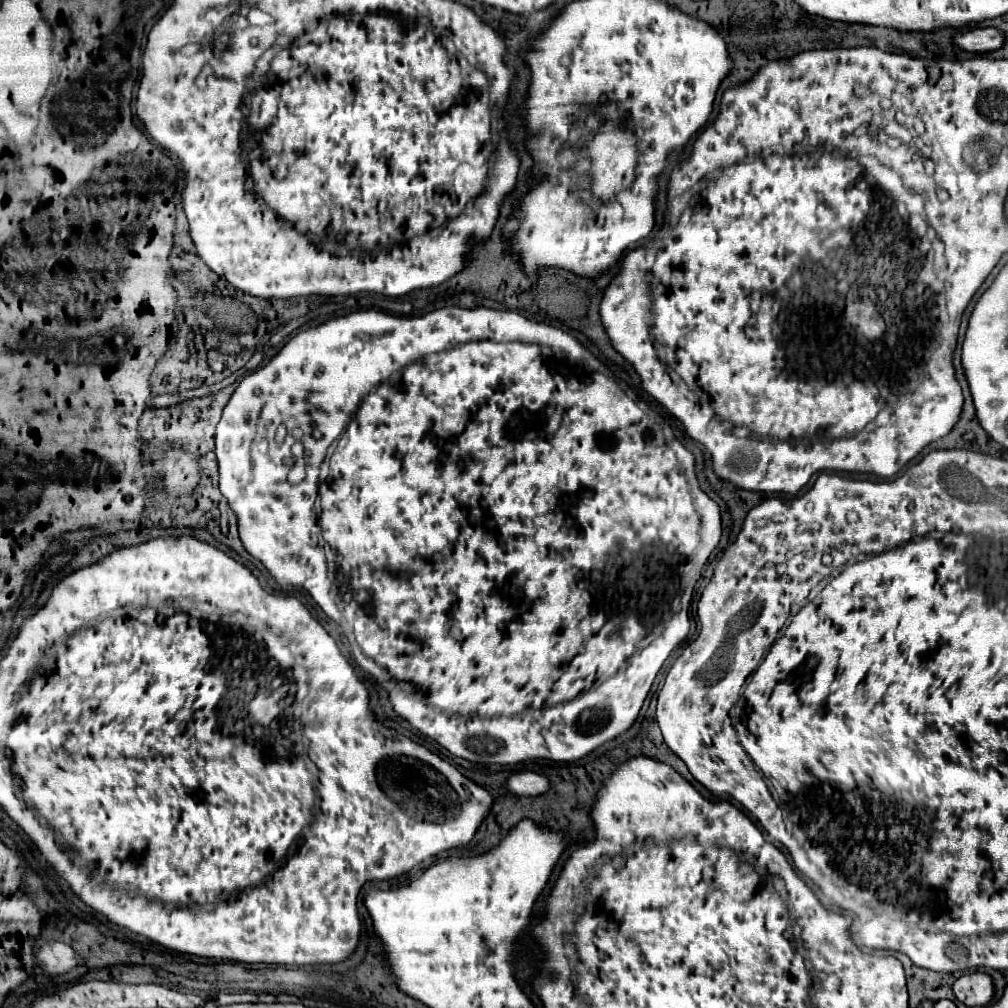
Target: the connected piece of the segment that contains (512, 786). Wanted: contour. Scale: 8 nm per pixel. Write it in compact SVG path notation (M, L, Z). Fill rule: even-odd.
M522 771L522 773L510 775L508 781L504 783L504 787L510 795L534 797L534 795L542 795L544 791L548 791L548 779L544 775L538 775L532 771Z

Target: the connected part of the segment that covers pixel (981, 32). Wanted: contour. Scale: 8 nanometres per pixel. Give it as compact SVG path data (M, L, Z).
M974 29L966 33L956 35L956 45L966 49L966 51L976 51L976 53L986 53L1000 49L1004 45L1006 35L1000 29Z

